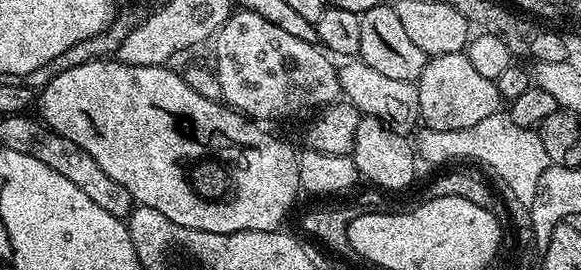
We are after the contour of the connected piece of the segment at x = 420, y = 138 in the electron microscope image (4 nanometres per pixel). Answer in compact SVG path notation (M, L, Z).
M506 111L488 115L488 119L480 119L480 123L475 123L473 127L464 127L460 131L436 131L422 127L414 135L412 144L419 162L442 165L453 157L471 157L472 160L487 165L506 184L507 191L522 207L528 207L536 199L540 175L550 164L550 157L544 151L544 143L540 143L540 135L534 129L520 127L520 123L513 121Z

